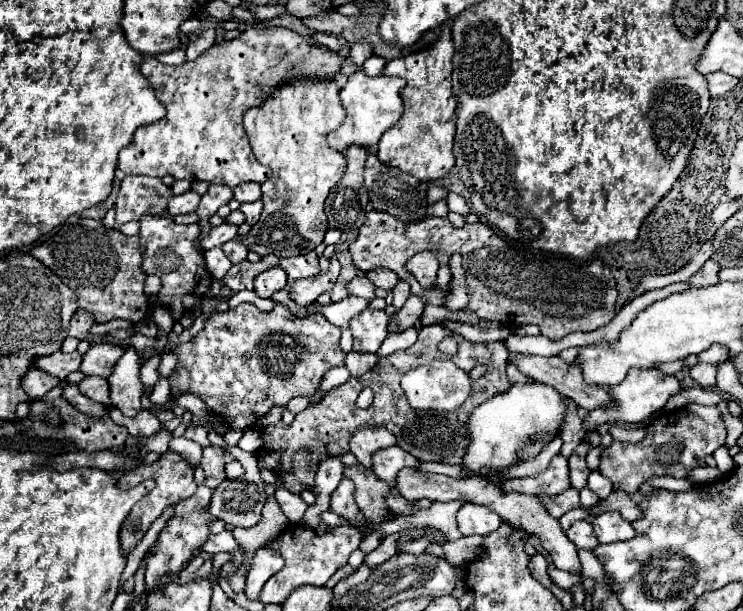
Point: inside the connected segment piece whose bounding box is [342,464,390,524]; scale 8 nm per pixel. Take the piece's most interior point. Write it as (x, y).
(370, 492)

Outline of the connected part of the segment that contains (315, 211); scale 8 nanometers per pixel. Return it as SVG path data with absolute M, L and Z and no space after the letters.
M300 80L296 84L280 86L278 90L272 92L272 98L268 98L264 106L252 108L244 114L244 128L252 152L260 164L266 164L272 170L272 178L262 184L264 212L260 220L252 226L250 234L236 238L240 244L244 244L248 250L260 256L276 254L280 258L288 258L288 256L300 256L304 252L310 252L322 242L328 230L324 200L330 188L336 182L340 182L346 170L346 156L328 148L326 134L338 128L342 122L344 122L344 108L340 108L338 84L324 84L324 80L312 80L312 82Z

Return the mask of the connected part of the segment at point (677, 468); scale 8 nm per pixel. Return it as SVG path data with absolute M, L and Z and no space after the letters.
M688 404L672 412L664 412L652 420L646 428L646 438L638 444L614 440L602 454L600 474L612 480L614 488L632 494L644 484L650 476L674 476L686 478L690 470L704 466L704 458L714 454L726 442L726 426L718 414L716 406Z

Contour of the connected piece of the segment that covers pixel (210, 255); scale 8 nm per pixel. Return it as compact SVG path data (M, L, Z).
M215 247L208 250L208 252L204 252L204 258L206 258L206 264L210 268L210 274L216 280L222 280L226 276L226 272L232 268L232 262L224 256L221 247Z

